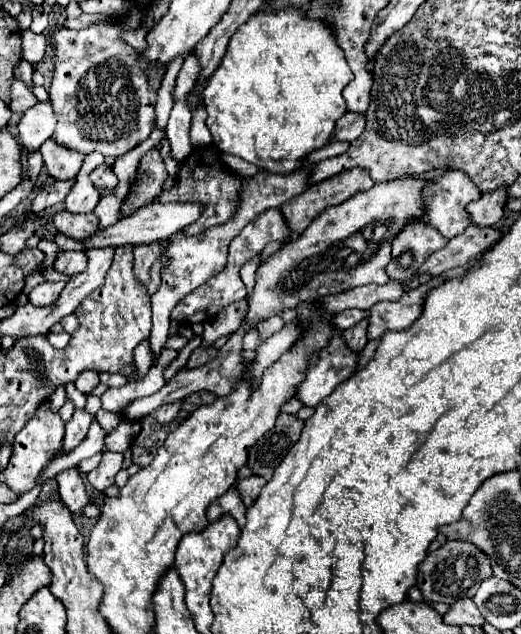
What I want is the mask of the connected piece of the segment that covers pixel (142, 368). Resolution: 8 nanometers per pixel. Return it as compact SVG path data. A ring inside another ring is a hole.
M142 341L142 345L138 345L134 349L134 375L128 381L144 379L144 375L148 373L150 367L152 367L152 353L148 347L148 341Z

